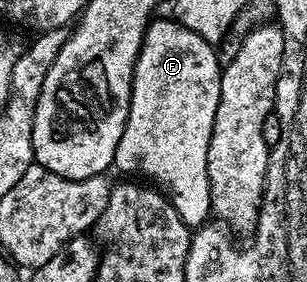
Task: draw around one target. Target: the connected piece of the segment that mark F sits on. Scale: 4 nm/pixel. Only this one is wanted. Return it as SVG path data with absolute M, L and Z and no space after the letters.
M175 18L153 19L142 38L140 53L132 75L132 97L126 126L118 142L115 171L141 172L149 176L153 185L167 193L168 200L178 210L182 222L195 230L212 216L212 199L208 181L208 147L214 130L214 114L220 101L220 73L222 60L216 57L217 49L206 38L194 34Z

